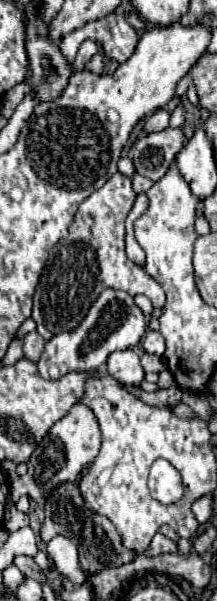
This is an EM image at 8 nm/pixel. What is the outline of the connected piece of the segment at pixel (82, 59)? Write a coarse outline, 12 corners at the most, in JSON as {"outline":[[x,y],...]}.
{"outline":[[84,40],[74,58],[74,68],[82,70],[96,52],[94,40]]}

